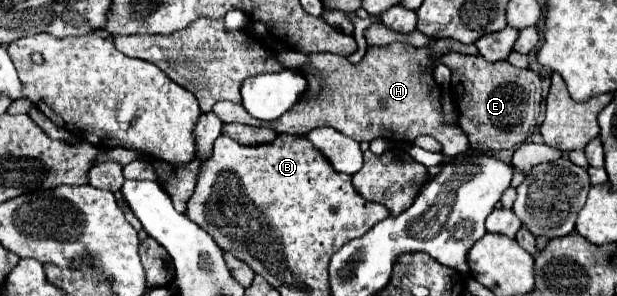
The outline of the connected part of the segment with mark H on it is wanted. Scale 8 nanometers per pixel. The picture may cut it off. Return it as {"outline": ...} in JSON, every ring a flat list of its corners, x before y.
{"outline":[[438,39,438,43,432,45,432,51,430,51,430,47,416,49,406,43,390,43,386,47,370,45,360,63,350,63,346,57,332,55,332,53,308,55,308,65,298,69,306,77,308,89,304,91,300,101,290,111,286,111,280,119,270,121,270,123,258,121,240,103,232,103,232,101,218,101,212,107,212,111,222,119,222,123,246,123,246,125,256,125,256,127,268,127,268,129,276,131,278,135,306,135,308,131,312,131,316,127,334,127,336,131,352,137,358,143,378,139,380,135,382,135,382,139,396,139,396,141,412,143,420,135,432,135,434,139,440,141,442,153,446,157,456,157,456,155,464,153,464,149,468,149,470,145,458,125,446,125,442,119,440,87,434,81,434,75,432,75,434,63,430,59,430,55,438,57,448,51,456,51,456,53,464,53,464,55,478,55,478,49,474,45,464,45,456,39]]}

